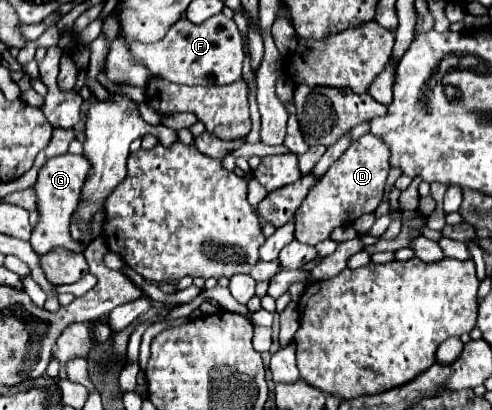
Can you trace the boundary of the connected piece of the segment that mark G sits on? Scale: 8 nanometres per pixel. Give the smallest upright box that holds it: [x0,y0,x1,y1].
[31,153,89,255]

